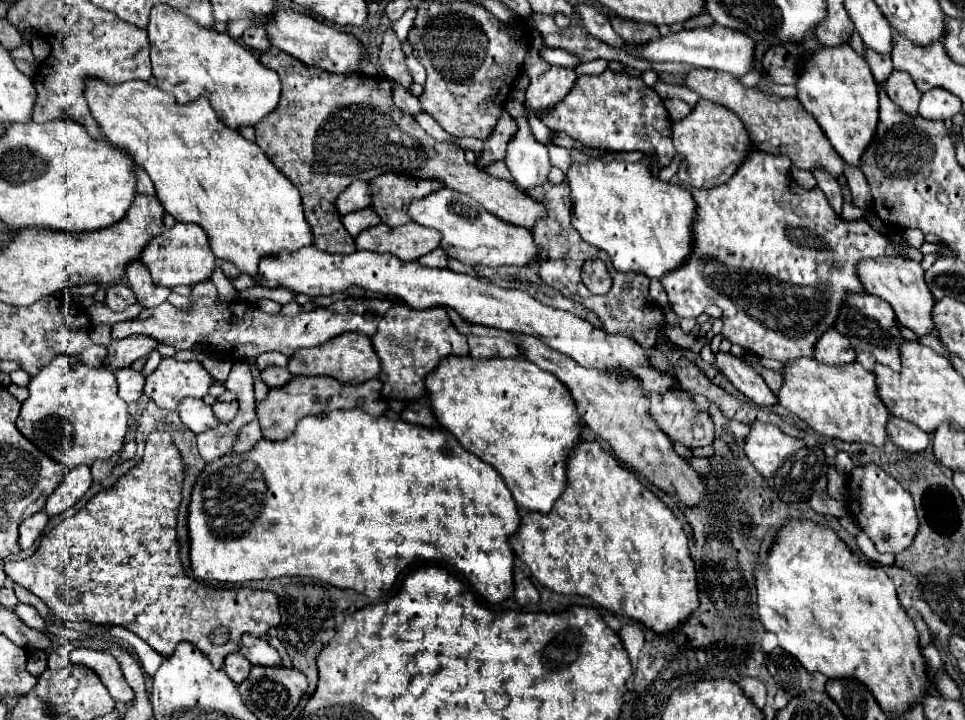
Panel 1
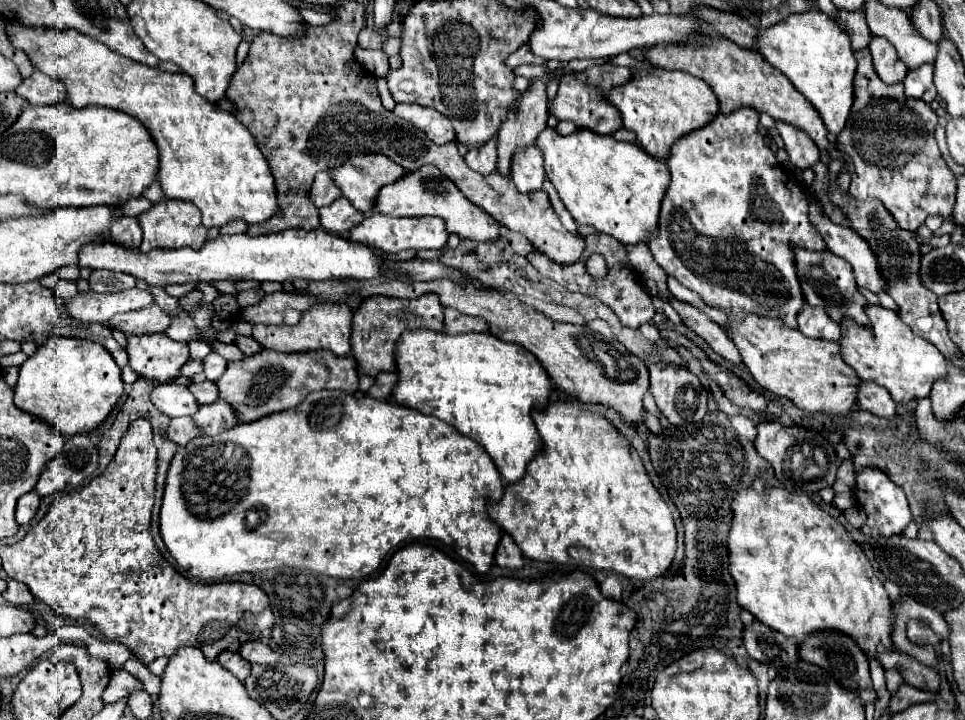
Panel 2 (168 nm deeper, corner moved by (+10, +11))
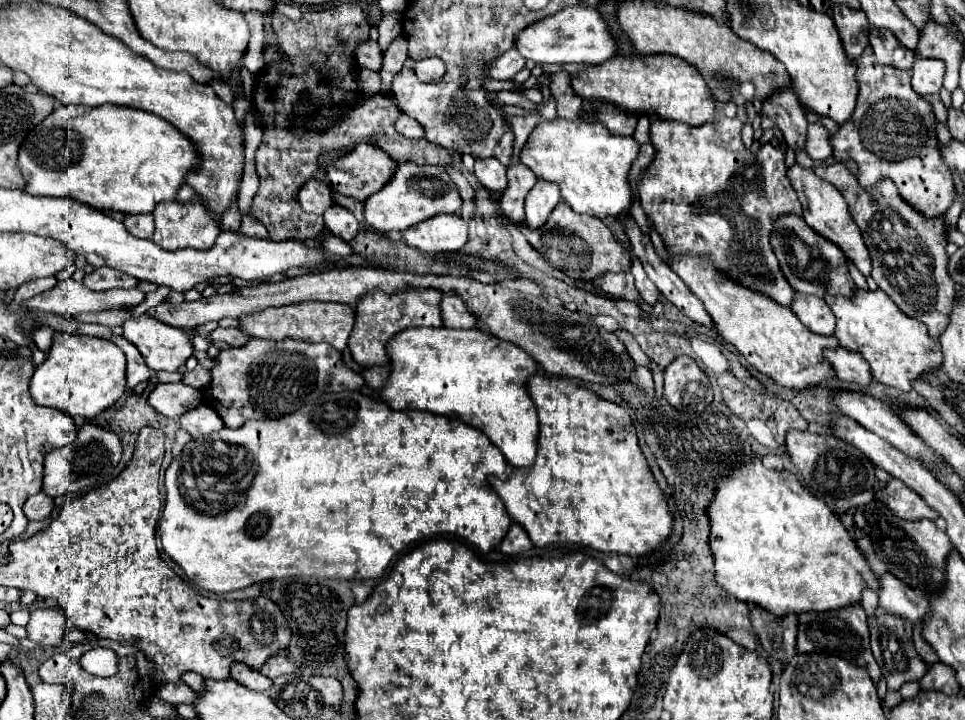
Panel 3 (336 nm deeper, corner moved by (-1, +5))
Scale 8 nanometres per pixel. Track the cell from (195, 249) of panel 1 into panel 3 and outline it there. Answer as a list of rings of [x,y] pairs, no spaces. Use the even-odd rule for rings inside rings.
[[[193,198],[189,202],[161,202],[161,206],[153,210],[153,216],[155,216],[153,242],[165,250],[181,250],[181,248],[209,250],[221,232],[217,220],[213,220],[213,216],[209,214],[209,210],[205,210],[199,198]]]

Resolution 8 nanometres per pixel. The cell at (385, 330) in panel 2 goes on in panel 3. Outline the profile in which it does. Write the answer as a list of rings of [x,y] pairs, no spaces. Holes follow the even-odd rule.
[[[409,288],[399,290],[397,294],[385,294],[383,290],[373,290],[373,294],[365,294],[355,308],[355,326],[349,336],[349,350],[353,360],[359,366],[373,366],[373,364],[387,364],[389,358],[385,354],[385,344],[397,332],[411,328],[411,326],[441,326],[441,290],[437,288]]]

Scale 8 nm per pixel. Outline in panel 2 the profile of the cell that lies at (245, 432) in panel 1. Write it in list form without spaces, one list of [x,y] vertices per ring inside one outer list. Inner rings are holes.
[[[216,400],[210,406],[200,406],[194,414],[194,422],[210,436],[240,424],[240,420],[234,416],[234,410],[224,400]]]

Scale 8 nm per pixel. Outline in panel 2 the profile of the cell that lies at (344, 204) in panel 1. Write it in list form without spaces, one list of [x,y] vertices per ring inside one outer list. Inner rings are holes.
[[[318,172],[314,186],[312,186],[312,202],[322,208],[322,206],[330,206],[334,200],[338,200],[342,196],[342,190],[338,186],[334,186],[334,180],[330,176],[330,172]]]

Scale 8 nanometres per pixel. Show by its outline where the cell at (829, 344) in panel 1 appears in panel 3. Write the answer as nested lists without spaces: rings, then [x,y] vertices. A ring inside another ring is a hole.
[[[797,294],[793,298],[791,310],[797,314],[797,318],[815,334],[831,336],[835,330],[835,318],[831,308],[823,298],[813,298],[811,294]]]

